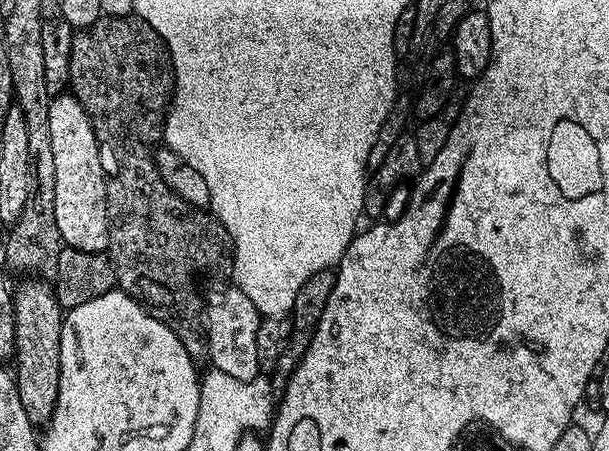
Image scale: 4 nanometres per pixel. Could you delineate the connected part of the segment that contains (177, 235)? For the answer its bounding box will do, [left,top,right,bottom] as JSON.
[69,16,231,358]

